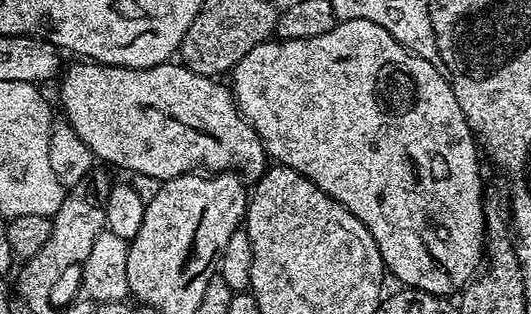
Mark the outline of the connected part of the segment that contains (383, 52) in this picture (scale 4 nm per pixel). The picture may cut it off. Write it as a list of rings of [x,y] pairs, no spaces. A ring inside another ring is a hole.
[[[351,19],[338,21],[334,29],[327,31],[327,35],[290,41],[270,39],[259,43],[259,47],[247,51],[247,55],[239,59],[239,63],[231,71],[232,77],[231,92],[237,100],[237,107],[245,116],[247,124],[265,144],[266,154],[276,164],[299,171],[304,177],[311,179],[315,187],[347,207],[347,211],[351,211],[351,215],[355,215],[355,219],[359,219],[359,223],[363,223],[363,227],[371,231],[386,270],[392,276],[394,273],[402,281],[402,286],[445,297],[449,293],[456,294],[473,280],[482,268],[485,252],[486,186],[481,185],[481,161],[477,158],[479,145],[473,136],[473,129],[463,115],[463,107],[459,107],[459,99],[455,99],[450,78],[438,66],[427,63],[427,59],[404,49],[394,37],[383,31],[383,27],[379,27],[379,23],[371,23],[371,19]]]

